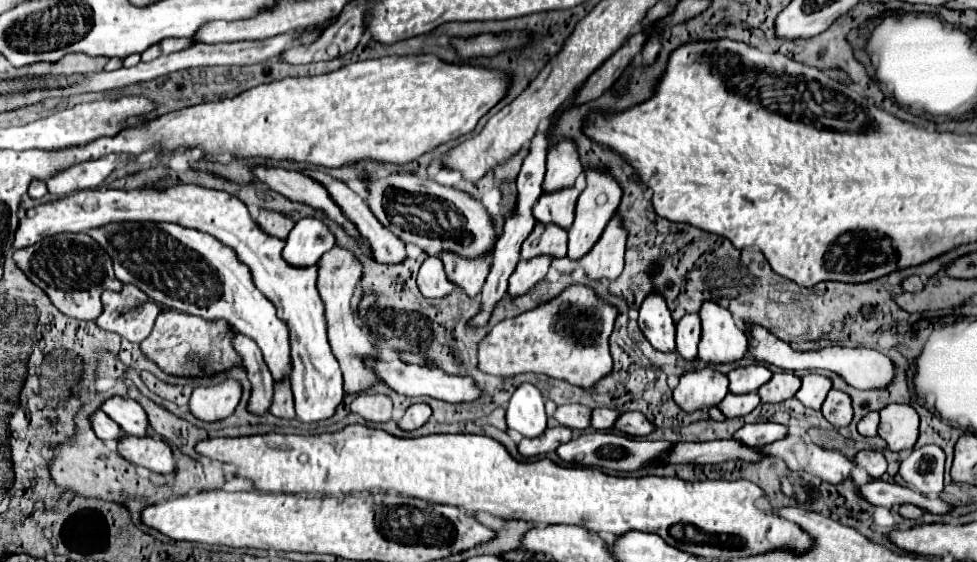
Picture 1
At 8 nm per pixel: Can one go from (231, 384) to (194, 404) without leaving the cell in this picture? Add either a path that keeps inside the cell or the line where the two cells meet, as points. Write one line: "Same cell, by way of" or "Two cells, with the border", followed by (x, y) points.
Same cell, by way of (214, 398)

